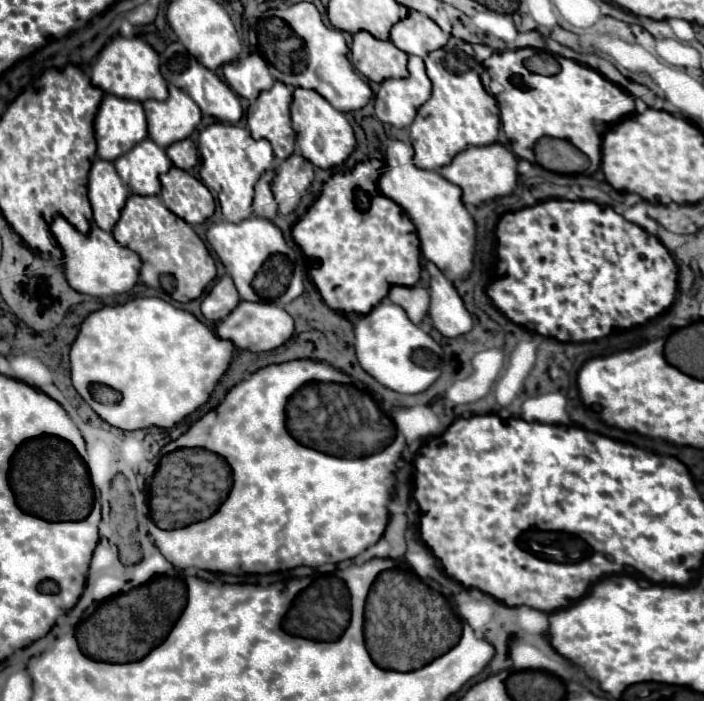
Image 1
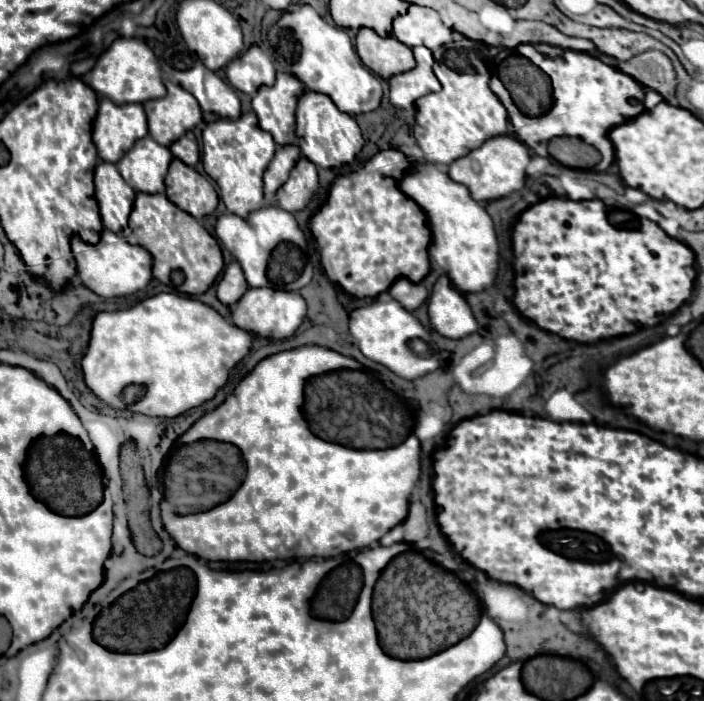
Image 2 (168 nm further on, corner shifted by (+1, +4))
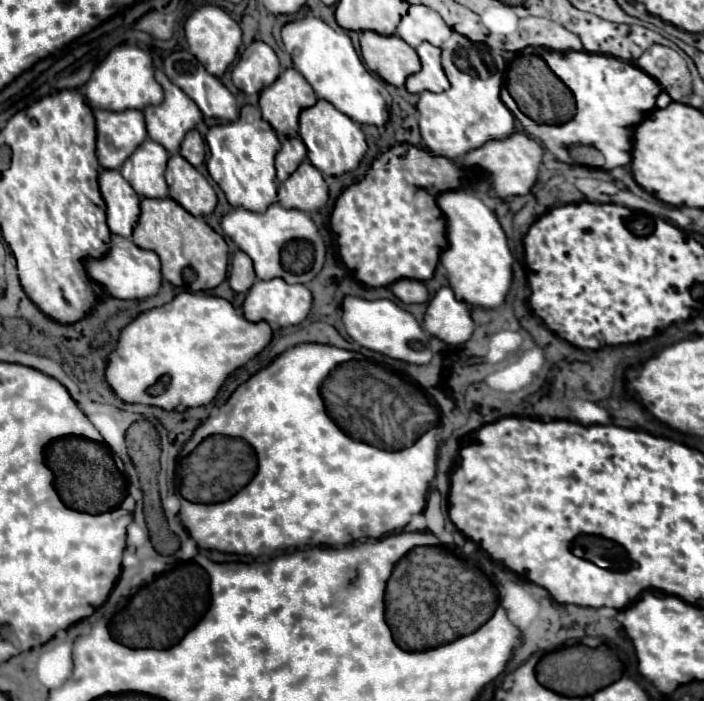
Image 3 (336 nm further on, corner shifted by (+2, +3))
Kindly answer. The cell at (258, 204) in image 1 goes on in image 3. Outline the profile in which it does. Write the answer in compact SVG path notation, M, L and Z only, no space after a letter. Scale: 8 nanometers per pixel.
M286 138L276 154L276 180L282 184L306 158L306 146L300 138Z

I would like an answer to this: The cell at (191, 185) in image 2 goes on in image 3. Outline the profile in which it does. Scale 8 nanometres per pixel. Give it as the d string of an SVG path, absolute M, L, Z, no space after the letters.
M180 154L170 156L166 170L170 198L192 216L208 216L216 208L216 192L210 182Z

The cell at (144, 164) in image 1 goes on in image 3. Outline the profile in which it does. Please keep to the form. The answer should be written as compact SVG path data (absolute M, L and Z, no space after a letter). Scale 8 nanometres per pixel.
M146 138L142 146L122 164L120 174L130 182L138 196L166 198L168 186L164 182L164 170L168 152L154 140Z

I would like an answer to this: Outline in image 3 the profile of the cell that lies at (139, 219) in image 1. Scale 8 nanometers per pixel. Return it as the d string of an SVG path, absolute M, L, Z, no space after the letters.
M142 198L140 218L132 232L132 242L144 250L154 250L162 262L162 278L174 286L182 286L182 270L192 268L196 280L190 284L192 292L212 290L224 278L228 270L228 246L220 234L216 234L202 218L194 218L172 198Z

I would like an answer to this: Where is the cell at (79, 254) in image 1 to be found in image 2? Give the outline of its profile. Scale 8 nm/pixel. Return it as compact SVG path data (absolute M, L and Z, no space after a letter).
M103 231L101 241L97 245L87 245L79 237L71 239L71 251L77 261L77 273L93 293L101 297L123 297L123 295L133 295L135 291L147 287L151 281L151 269L153 269L153 257L147 249L139 245L131 245L125 241L121 233L113 231Z

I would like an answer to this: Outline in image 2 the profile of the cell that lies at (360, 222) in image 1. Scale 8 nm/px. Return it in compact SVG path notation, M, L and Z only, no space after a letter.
M397 149L379 151L363 169L339 177L333 183L325 205L311 217L311 233L317 239L321 265L327 277L355 297L377 297L401 277L419 283L429 273L427 249L431 243L431 229L427 223L427 215L411 197L407 197L399 189L399 181L409 171L409 167L411 161L405 153Z

